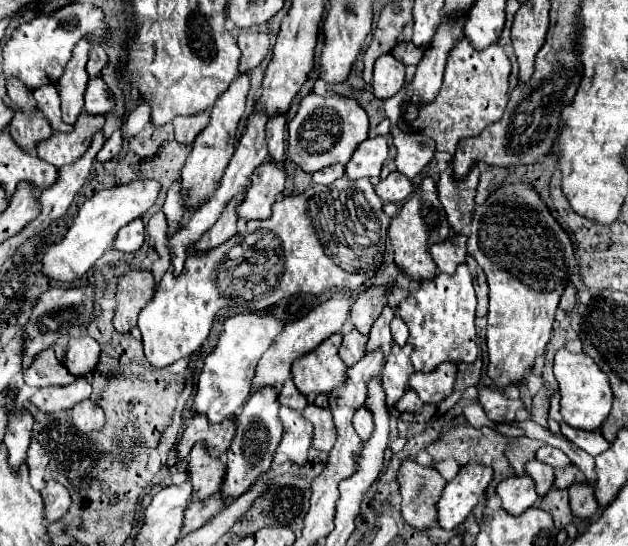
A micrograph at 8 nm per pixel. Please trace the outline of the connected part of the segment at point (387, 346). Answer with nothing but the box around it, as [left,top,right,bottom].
[367,305,395,357]

